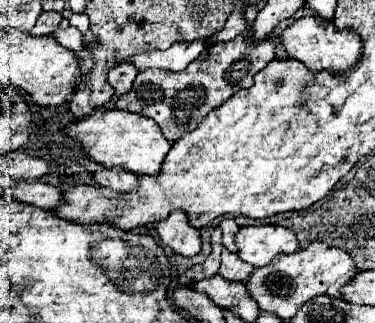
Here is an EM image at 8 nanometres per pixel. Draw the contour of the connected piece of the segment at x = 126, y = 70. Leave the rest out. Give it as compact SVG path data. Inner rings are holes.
M131 63L115 65L115 67L109 71L109 83L111 83L111 87L115 89L117 95L123 95L123 93L131 91L137 73L139 73L139 71L137 71Z

